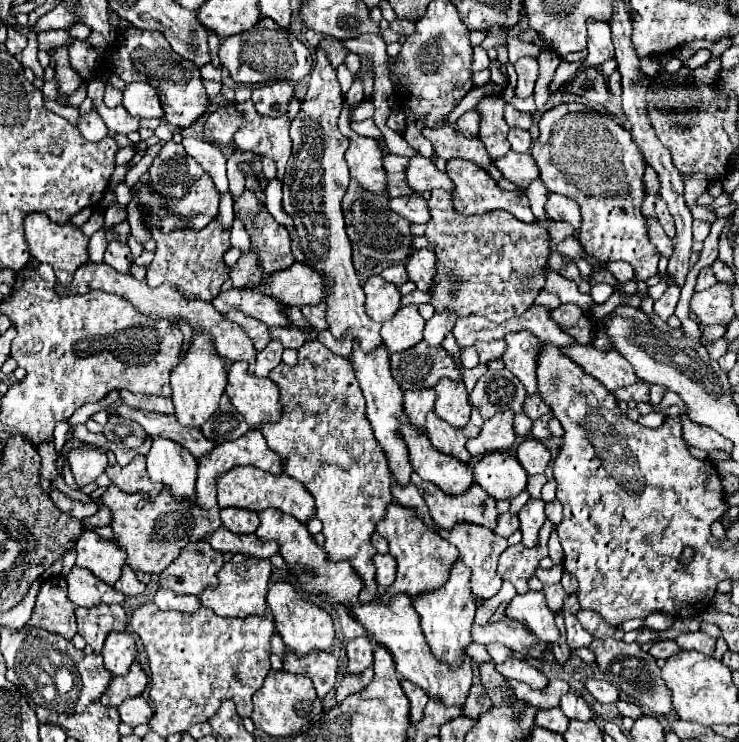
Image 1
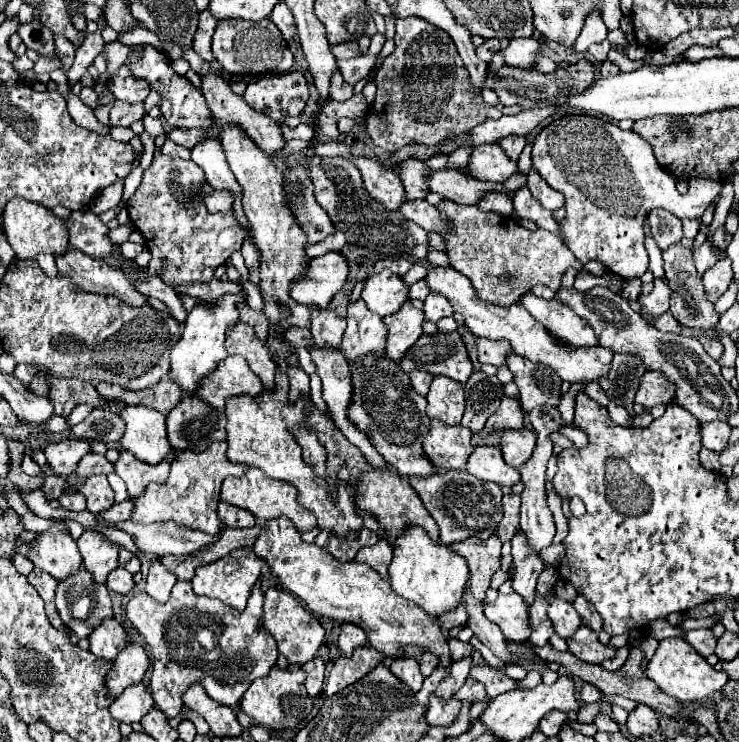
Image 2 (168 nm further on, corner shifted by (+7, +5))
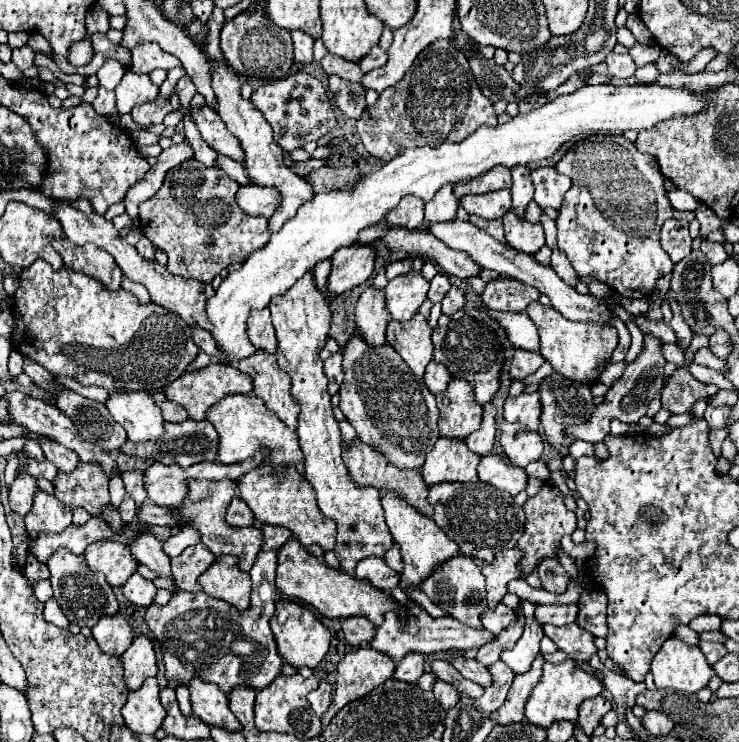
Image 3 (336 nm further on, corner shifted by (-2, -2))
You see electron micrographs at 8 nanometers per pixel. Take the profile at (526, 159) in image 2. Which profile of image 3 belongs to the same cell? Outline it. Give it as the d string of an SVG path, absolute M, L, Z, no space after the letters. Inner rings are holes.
M508 211L508 215L502 217L504 229L506 229L506 241L510 247L534 255L544 245L544 229L542 225L534 225L528 221L522 221L516 217L516 211Z

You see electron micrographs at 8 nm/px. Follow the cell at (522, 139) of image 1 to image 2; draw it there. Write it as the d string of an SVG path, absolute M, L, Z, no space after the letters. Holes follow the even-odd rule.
M507 136L507 140L501 140L499 146L503 148L503 152L507 154L509 160L517 160L519 154L523 152L523 148L525 148L525 138L521 138L521 136L509 138L509 136Z

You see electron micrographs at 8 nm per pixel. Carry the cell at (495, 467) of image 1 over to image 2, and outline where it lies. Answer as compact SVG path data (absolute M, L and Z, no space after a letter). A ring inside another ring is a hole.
M477 446L467 460L467 472L479 480L489 480L501 486L521 482L519 470L505 464L497 446Z

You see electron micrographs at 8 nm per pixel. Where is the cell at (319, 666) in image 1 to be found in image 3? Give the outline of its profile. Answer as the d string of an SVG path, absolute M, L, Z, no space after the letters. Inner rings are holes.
M326 679L320 681L320 685L318 685L316 691L310 691L310 693L308 693L308 701L310 701L312 709L314 709L318 715L322 715L322 713L328 709L328 705L330 705L330 695L332 695L332 683L326 681Z

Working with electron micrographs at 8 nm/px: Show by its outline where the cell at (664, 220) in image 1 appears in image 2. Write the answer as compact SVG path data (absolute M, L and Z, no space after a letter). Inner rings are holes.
M667 210L649 212L649 228L651 228L653 240L661 250L667 250L669 246L673 246L683 238L681 220Z

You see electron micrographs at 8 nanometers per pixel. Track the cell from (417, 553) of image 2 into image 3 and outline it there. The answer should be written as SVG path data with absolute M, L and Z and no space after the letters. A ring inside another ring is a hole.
M388 493L382 497L382 507L386 515L386 525L394 541L400 545L400 553L404 561L404 571L400 573L400 587L420 589L420 583L424 583L424 579L428 579L428 575L432 575L432 571L436 571L440 563L446 563L448 559L460 553L456 543L448 539L444 531L440 531L440 527L430 517L424 517L422 513L414 511L408 503L404 503L404 499L398 499L396 495Z

